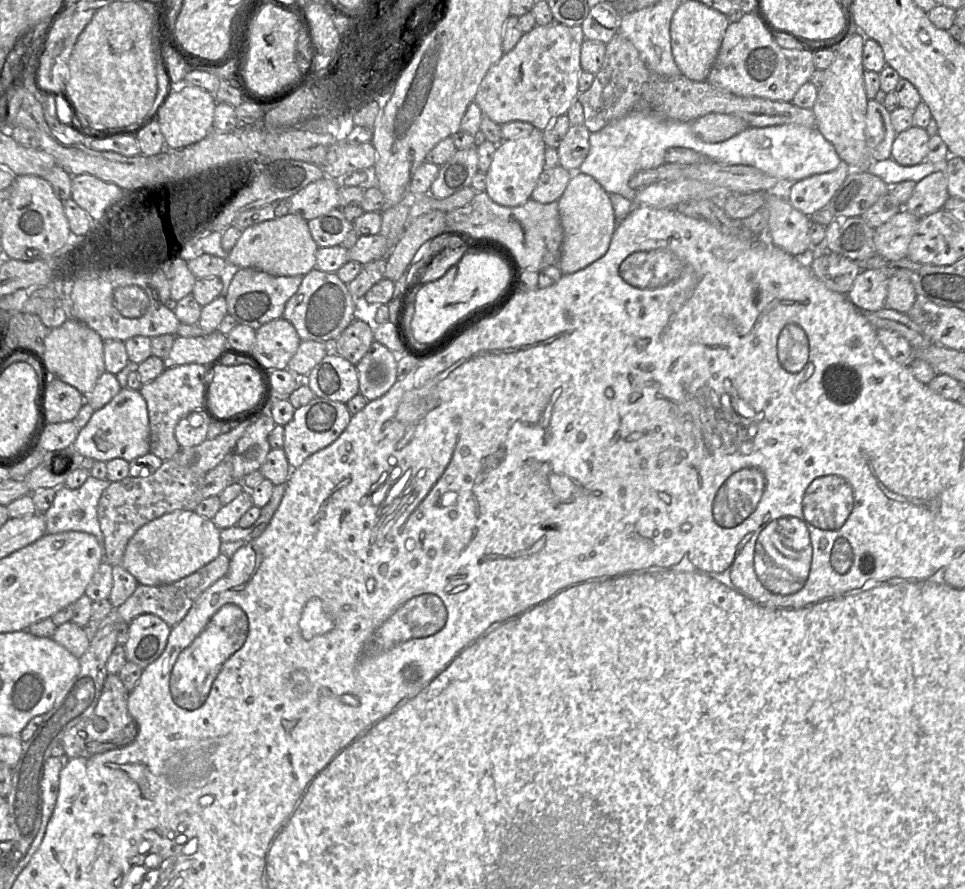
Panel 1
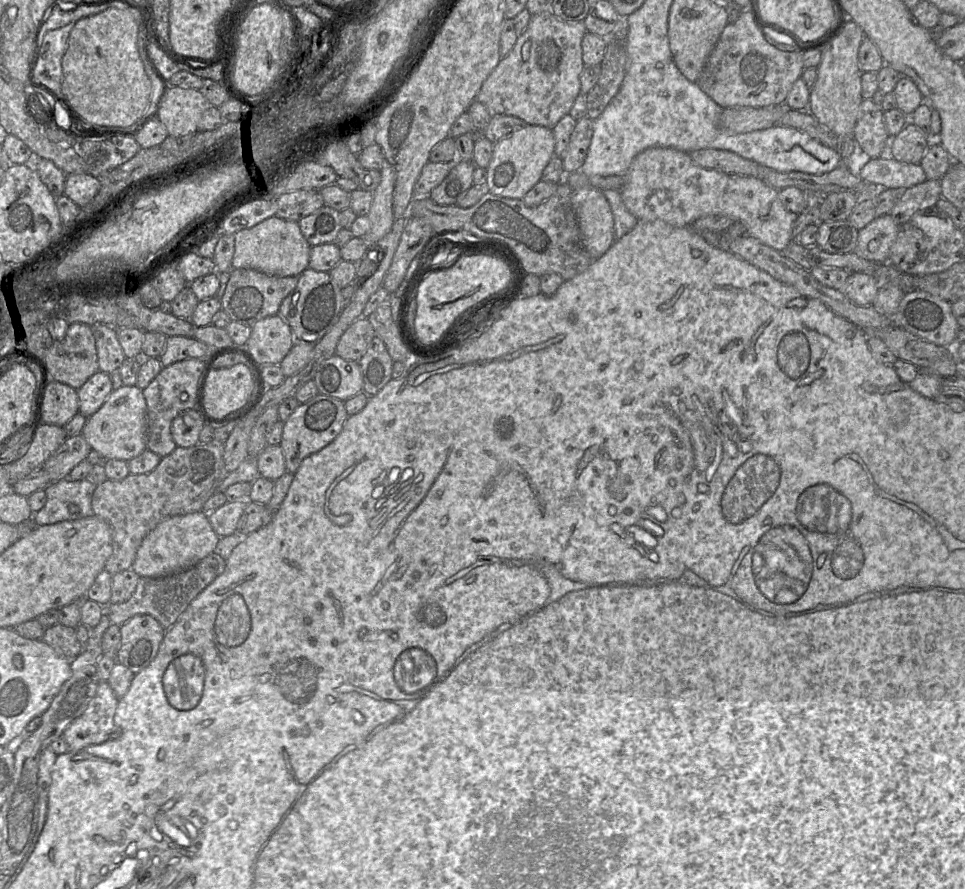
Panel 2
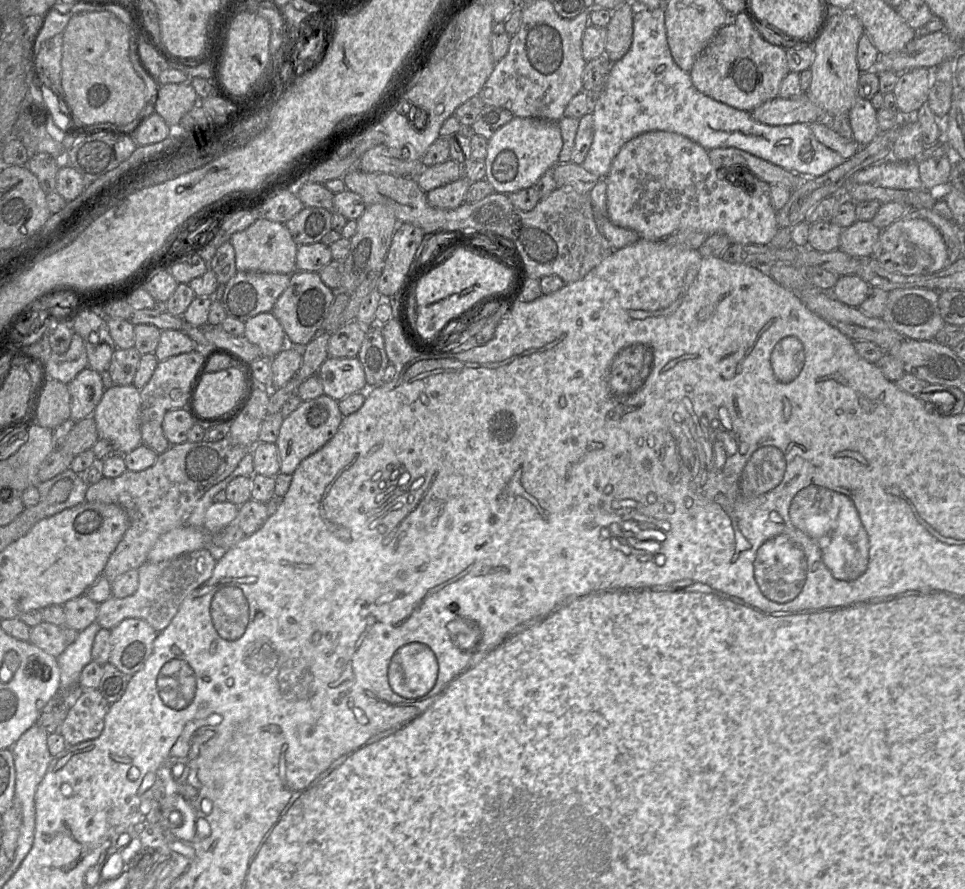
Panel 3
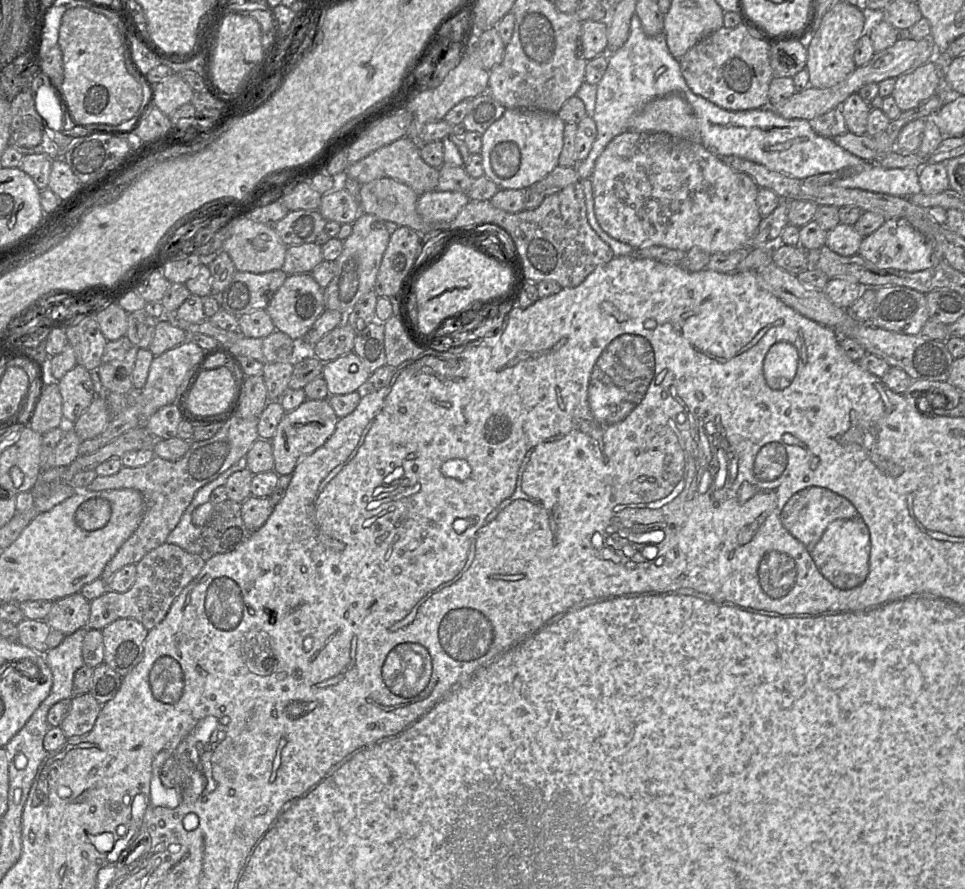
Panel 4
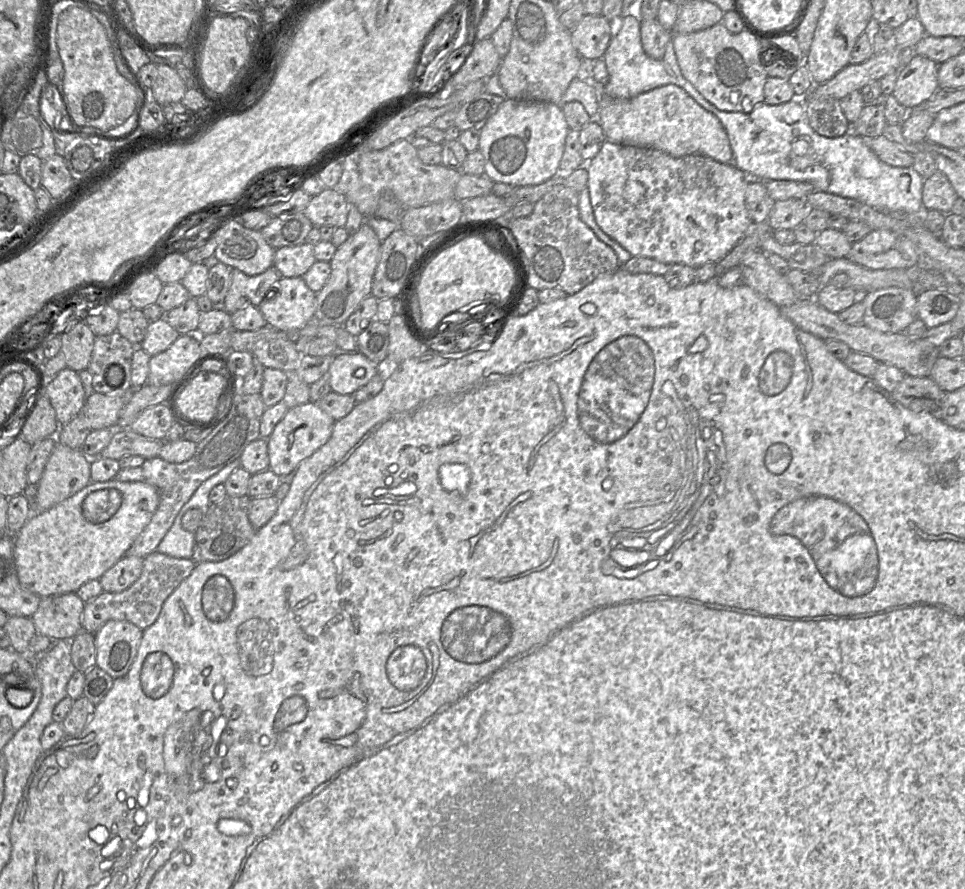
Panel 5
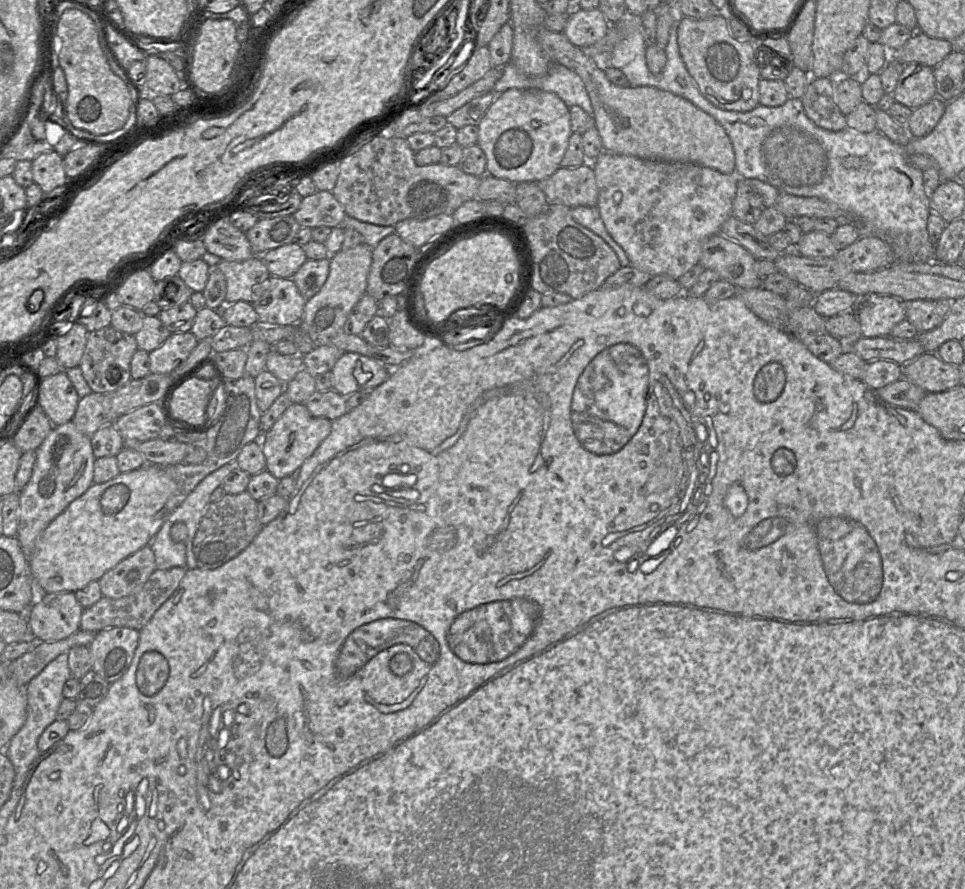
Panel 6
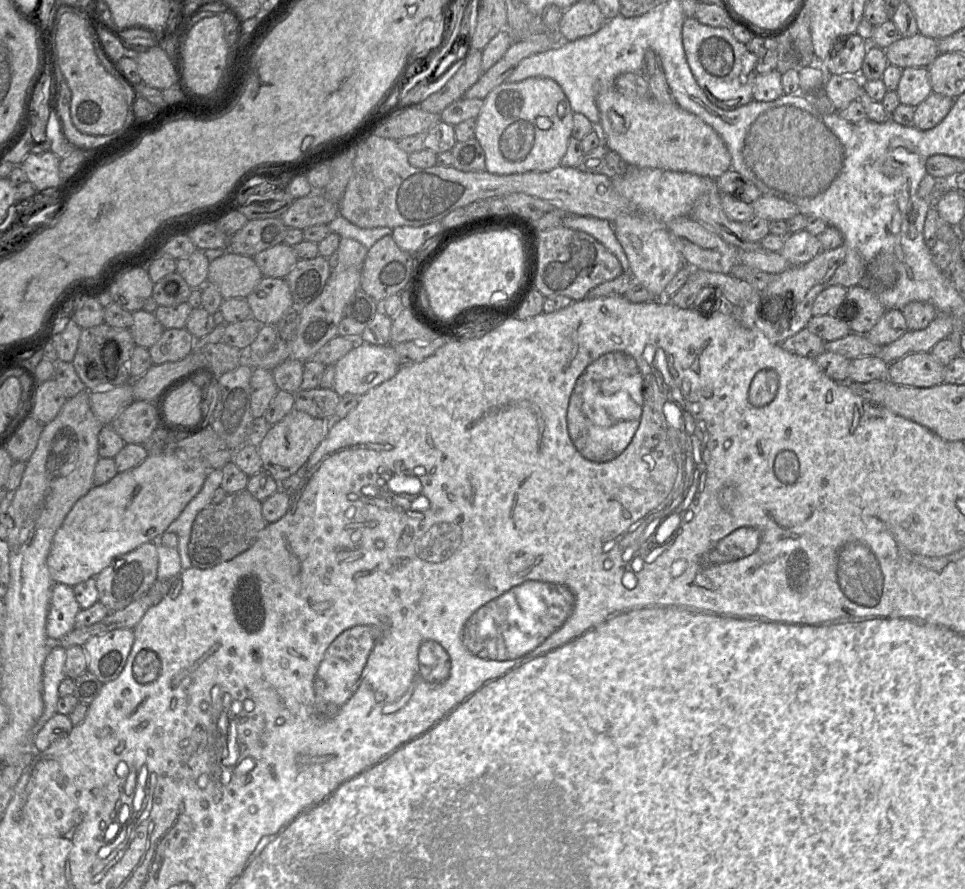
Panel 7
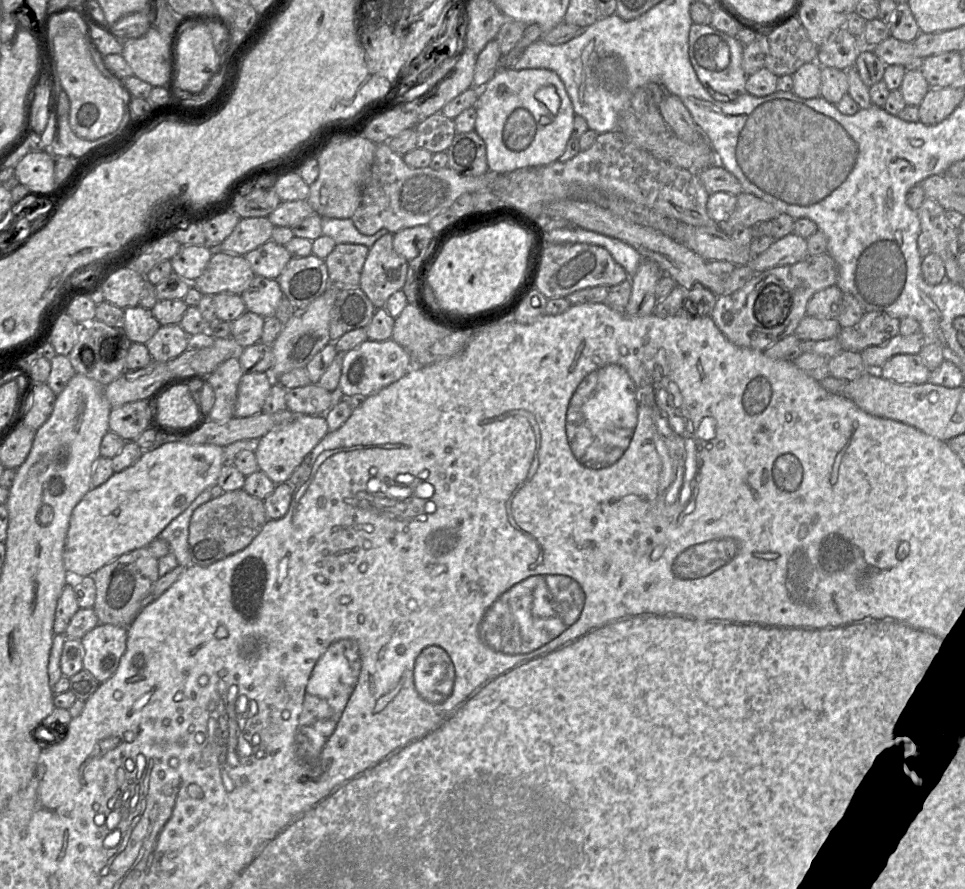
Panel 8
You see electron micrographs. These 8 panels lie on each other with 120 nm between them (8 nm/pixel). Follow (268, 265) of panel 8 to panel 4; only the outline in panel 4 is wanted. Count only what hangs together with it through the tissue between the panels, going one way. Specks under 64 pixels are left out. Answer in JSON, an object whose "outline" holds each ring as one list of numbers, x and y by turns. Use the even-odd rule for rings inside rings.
{"outline":[[315,242,288,246,282,270,287,275,311,273,322,261,322,247]]}

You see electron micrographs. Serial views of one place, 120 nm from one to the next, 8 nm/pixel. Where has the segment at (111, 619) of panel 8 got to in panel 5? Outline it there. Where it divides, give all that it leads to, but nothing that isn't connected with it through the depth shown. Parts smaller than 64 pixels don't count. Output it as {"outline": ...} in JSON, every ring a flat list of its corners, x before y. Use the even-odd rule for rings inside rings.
{"outline":[[124,556,99,579,105,592,120,593,135,583,143,569,144,558]]}

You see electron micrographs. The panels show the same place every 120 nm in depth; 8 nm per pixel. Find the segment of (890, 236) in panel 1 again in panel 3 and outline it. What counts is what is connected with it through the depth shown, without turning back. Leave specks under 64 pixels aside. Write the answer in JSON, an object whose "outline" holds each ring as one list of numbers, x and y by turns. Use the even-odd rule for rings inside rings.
{"outline":[[856,221,844,228,839,249,853,257,871,257,881,229,871,221]]}

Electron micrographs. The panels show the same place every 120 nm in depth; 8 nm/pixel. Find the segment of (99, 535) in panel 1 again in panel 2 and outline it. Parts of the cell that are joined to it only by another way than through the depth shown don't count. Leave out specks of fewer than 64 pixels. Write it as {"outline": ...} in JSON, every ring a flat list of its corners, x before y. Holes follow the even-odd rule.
{"outline":[[65,478,52,482,44,489,46,503,41,510,34,513,33,525,43,526,93,516,92,495,96,487,96,484,87,479,71,481],[69,504,77,505,79,512,71,514,68,510]]}

